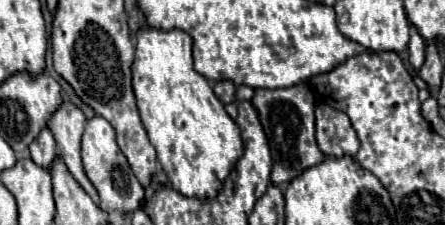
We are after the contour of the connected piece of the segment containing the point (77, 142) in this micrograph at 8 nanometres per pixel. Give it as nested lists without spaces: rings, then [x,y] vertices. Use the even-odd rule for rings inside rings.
[[[63,101],[61,111],[57,111],[57,115],[53,115],[53,119],[49,121],[49,129],[57,141],[59,159],[65,163],[67,171],[87,191],[87,195],[95,203],[99,203],[99,195],[87,179],[81,163],[81,137],[85,129],[85,115],[69,101]]]

